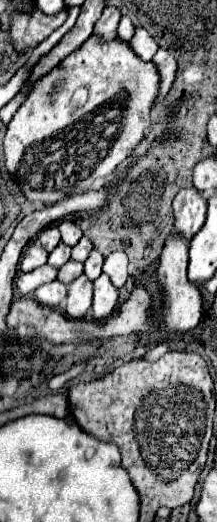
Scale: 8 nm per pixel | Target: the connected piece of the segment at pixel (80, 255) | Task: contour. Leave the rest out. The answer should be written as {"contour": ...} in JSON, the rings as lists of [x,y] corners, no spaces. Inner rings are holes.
{"contour":[[[81,237],[81,241],[73,247],[73,255],[71,255],[71,259],[83,263],[83,261],[89,257],[89,251],[91,251],[91,249],[93,249],[91,241],[89,241],[87,237]]]}

